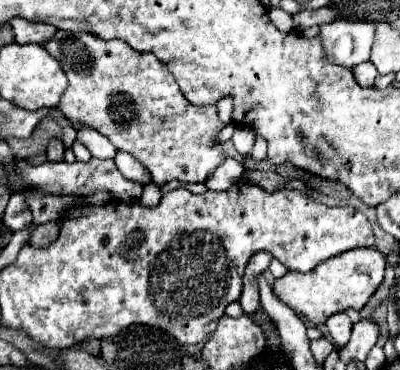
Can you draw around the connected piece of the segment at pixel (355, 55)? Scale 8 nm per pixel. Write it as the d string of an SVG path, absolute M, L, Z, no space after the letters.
M339 20L321 26L321 40L331 62L341 66L357 66L369 60L373 42L373 26L367 22Z

